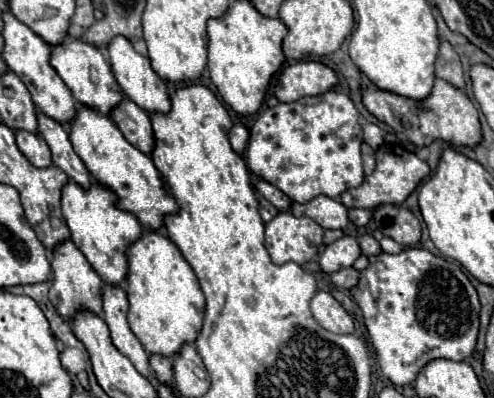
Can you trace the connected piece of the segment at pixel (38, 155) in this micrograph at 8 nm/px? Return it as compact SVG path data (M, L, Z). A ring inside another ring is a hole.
M16 131L16 143L18 143L18 149L26 155L26 159L34 167L50 167L52 165L52 153L42 137L28 133L28 131Z

